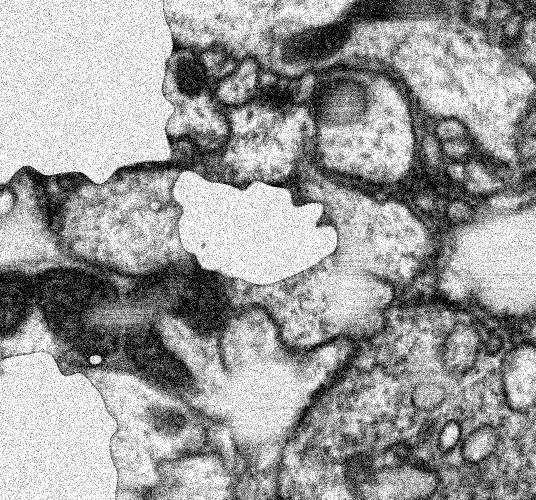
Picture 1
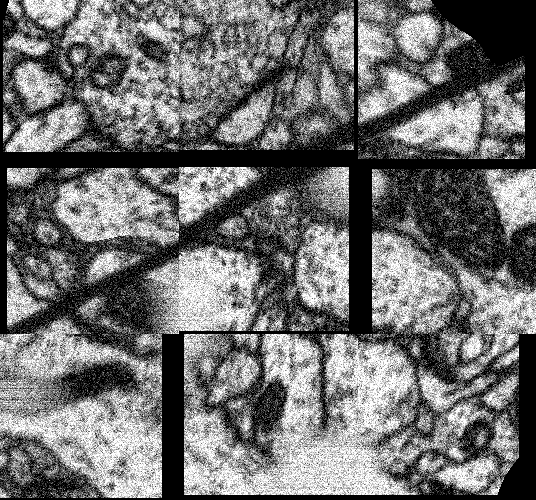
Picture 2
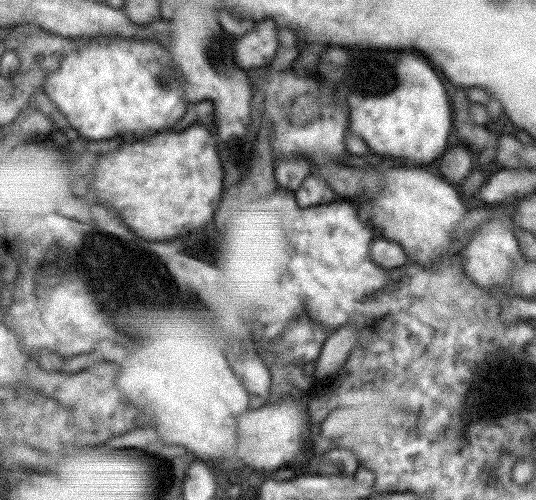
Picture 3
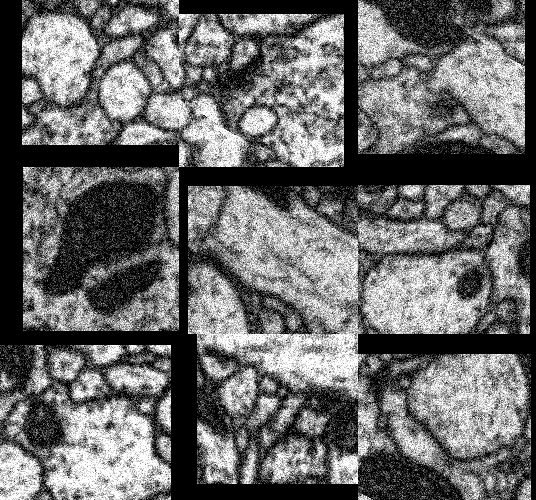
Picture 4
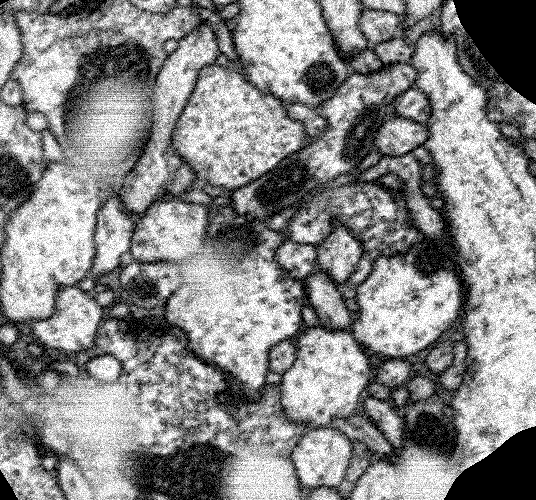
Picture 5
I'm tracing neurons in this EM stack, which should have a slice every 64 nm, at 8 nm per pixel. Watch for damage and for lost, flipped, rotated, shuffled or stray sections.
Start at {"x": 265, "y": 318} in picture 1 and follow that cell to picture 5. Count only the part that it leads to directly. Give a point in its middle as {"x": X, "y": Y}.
{"x": 173, "y": 231}

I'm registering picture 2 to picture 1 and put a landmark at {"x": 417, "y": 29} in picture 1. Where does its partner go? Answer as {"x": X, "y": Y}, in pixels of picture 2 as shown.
{"x": 1, "y": 356}

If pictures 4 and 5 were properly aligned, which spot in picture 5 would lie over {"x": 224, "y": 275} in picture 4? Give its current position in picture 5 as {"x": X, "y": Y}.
{"x": 460, "y": 304}

